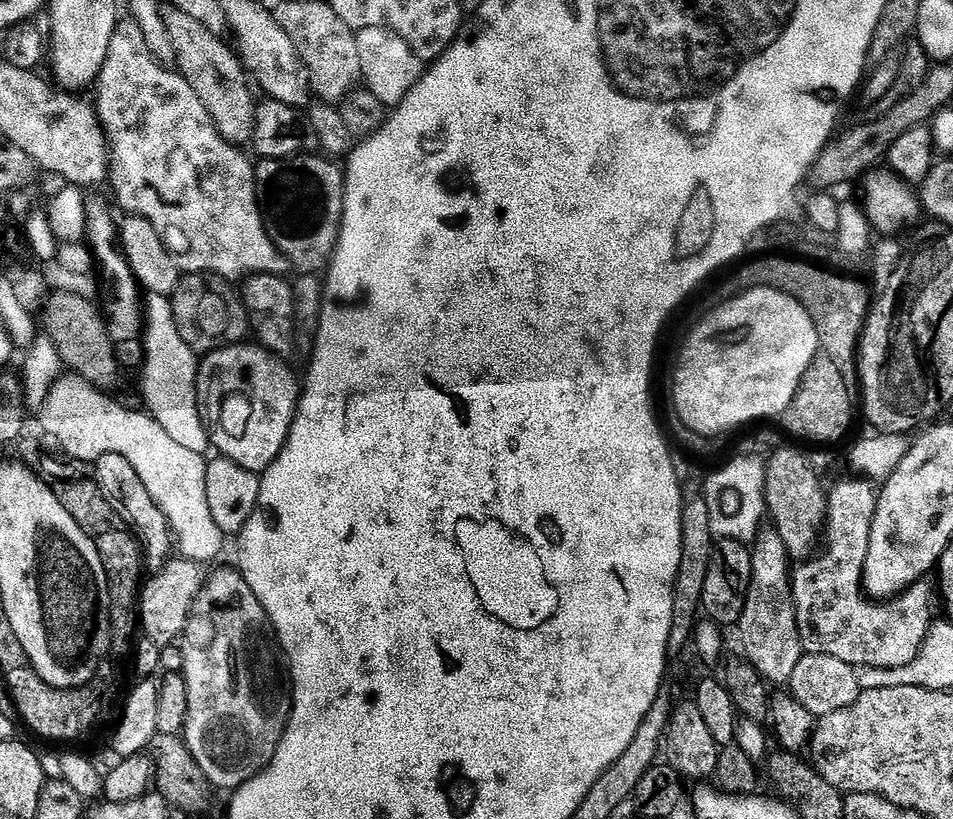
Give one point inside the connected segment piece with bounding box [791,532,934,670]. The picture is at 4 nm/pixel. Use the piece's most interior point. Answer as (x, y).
(830, 590)

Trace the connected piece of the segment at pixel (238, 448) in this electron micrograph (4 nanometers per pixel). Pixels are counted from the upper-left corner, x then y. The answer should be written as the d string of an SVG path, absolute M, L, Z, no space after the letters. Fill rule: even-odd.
M232 342L215 353L217 378L232 384L220 408L220 424L229 436L224 444L227 459L236 460L251 472L264 474L288 447L302 404L302 384L274 353L248 343Z

